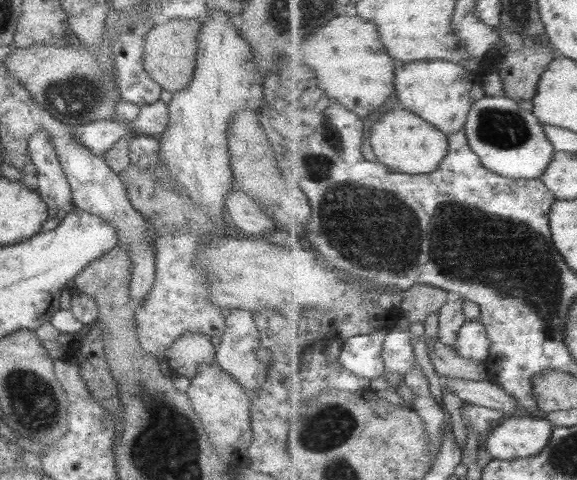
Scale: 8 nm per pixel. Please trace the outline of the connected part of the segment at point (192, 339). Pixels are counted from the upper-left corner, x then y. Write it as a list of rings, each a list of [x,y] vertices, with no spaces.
[[[185,333],[179,335],[162,355],[170,369],[170,379],[179,375],[193,378],[201,364],[214,361],[214,348],[211,337],[199,333]]]

